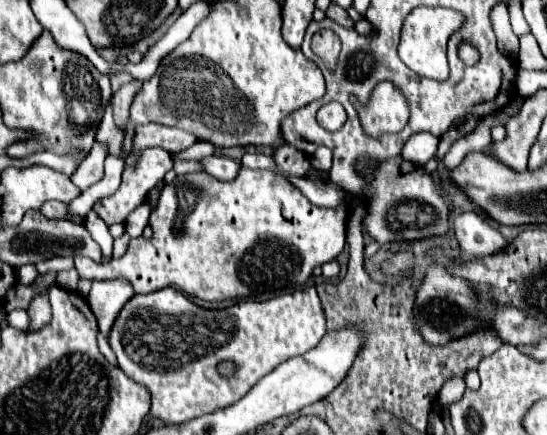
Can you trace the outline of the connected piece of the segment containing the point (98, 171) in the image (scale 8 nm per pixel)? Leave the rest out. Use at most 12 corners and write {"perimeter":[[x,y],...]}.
{"perimeter":[[95,142],[71,176],[81,190],[99,182],[107,148]]}

